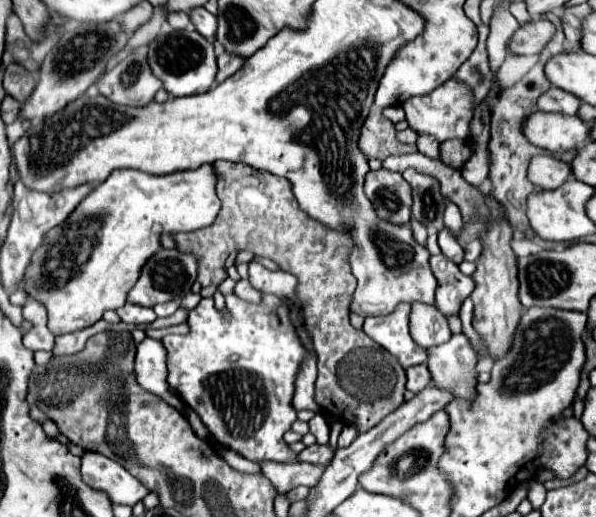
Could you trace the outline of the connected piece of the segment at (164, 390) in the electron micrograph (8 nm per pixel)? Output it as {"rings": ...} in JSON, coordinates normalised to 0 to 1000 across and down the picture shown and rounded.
{"rings":[[[243,654],[230,669],[227,720],[230,720],[230,735],[240,750],[270,766],[277,778],[284,778],[287,785],[294,785],[307,797],[307,789],[310,789],[307,778],[300,774],[300,766],[294,758],[287,758],[287,750],[280,743],[280,681],[277,681],[270,658]]]}

